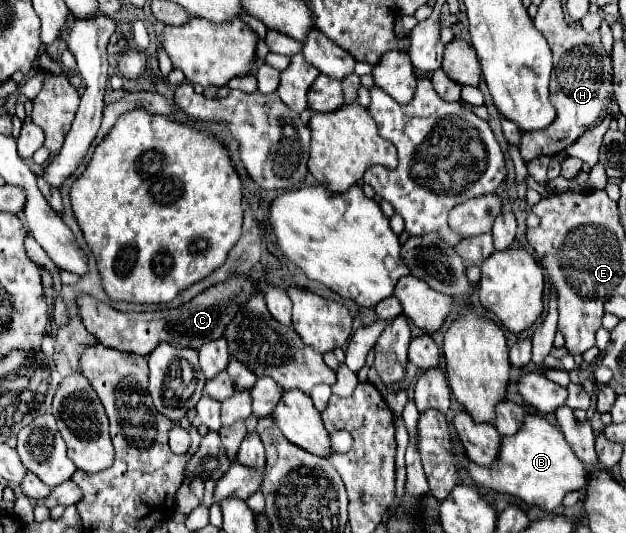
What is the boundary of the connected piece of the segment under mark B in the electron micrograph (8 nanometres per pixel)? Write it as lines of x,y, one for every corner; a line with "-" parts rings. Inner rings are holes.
526,415
518,433
502,437
498,457
492,465
476,465
468,457
462,457
462,465
474,485
508,493
528,505
544,509
546,513
552,513
568,491
584,489
588,475
588,467
572,453
558,427
542,415

